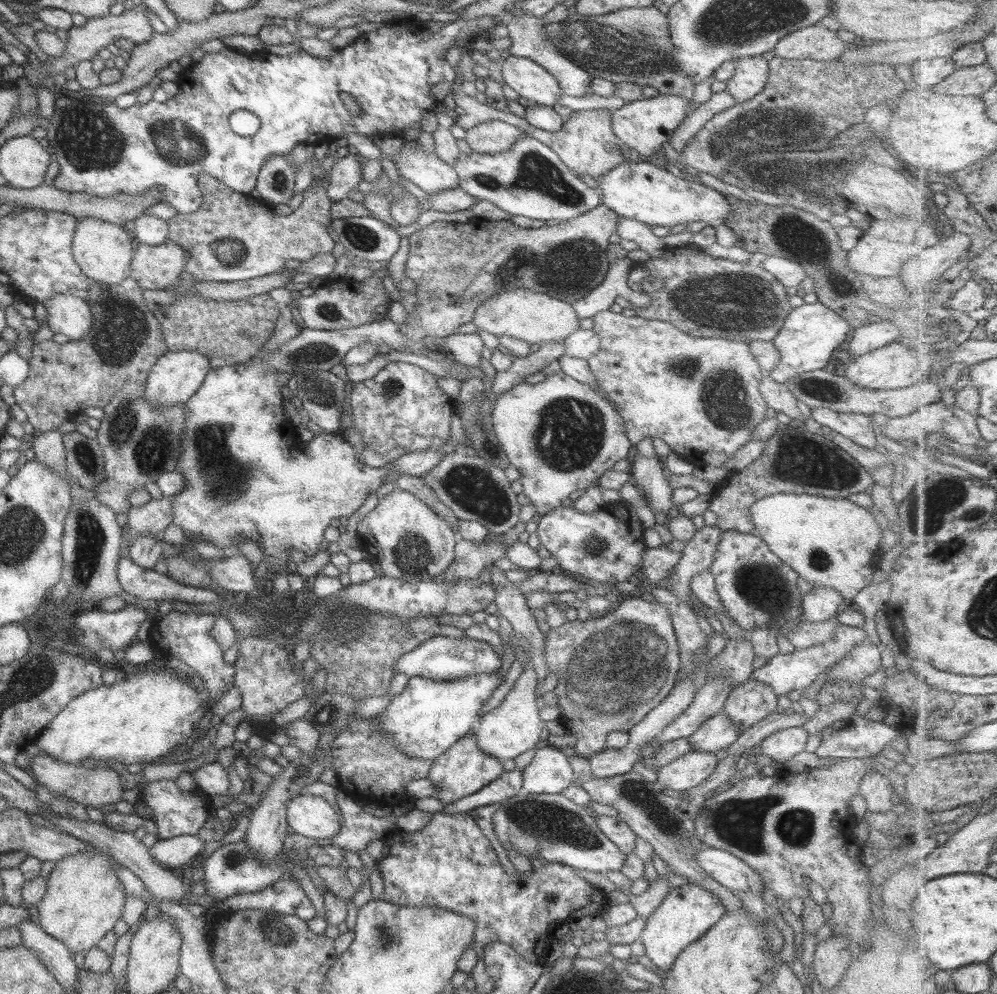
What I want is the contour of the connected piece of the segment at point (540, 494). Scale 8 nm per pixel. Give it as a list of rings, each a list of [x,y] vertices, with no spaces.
[[[560,371],[549,373],[544,380],[535,384],[522,381],[511,386],[493,399],[489,412],[501,450],[508,464],[520,472],[522,492],[540,516],[561,507],[571,492],[583,491],[591,486],[615,462],[625,459],[632,445],[626,437],[622,418],[607,400],[599,392]]]

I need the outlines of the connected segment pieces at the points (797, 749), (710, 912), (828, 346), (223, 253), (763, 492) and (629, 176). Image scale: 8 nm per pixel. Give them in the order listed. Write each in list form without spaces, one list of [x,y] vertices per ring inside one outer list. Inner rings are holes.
[[[790,727],[767,736],[760,744],[761,755],[775,762],[787,761],[802,752],[808,735],[801,727]]]
[[[693,884],[670,887],[665,898],[655,911],[645,919],[638,937],[644,948],[644,955],[659,970],[669,970],[675,958],[690,942],[703,936],[724,913],[724,906],[707,890]]]
[[[818,301],[793,308],[785,316],[779,332],[770,340],[777,349],[778,359],[767,377],[775,383],[785,384],[789,378],[801,372],[829,368],[829,360],[835,358],[831,352],[848,338],[851,330],[845,319]]]
[[[198,174],[196,185],[200,190],[199,208],[189,214],[176,213],[167,219],[168,236],[171,242],[186,253],[187,260],[183,273],[199,282],[235,282],[251,278],[263,277],[284,269],[285,262],[297,260],[299,263],[310,260],[317,255],[331,252],[334,242],[329,238],[330,205],[332,202],[321,189],[311,189],[311,184],[305,189],[303,201],[289,215],[278,215],[271,206],[263,205],[261,199],[250,194],[239,194],[227,188],[222,182],[208,174]]]
[[[782,425],[764,440],[763,452],[746,467],[717,484],[708,503],[715,514],[716,527],[735,533],[753,533],[750,506],[756,500],[775,493],[810,494],[825,498],[850,498],[873,486],[869,471],[859,466],[843,449],[827,438],[807,431],[802,425]]]
[[[625,160],[595,178],[597,188],[601,192],[601,203],[608,206],[617,216],[636,220],[649,228],[671,228],[678,224],[688,226],[689,223],[697,221],[715,228],[717,225],[723,225],[730,216],[730,204],[720,192],[697,181],[675,177],[663,166],[643,162]]]

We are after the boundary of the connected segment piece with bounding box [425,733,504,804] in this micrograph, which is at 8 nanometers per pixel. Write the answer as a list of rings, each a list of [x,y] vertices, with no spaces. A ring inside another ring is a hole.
[[[471,733],[459,738],[459,741],[449,746],[444,754],[434,758],[425,779],[433,785],[431,798],[436,798],[441,804],[449,804],[479,791],[489,782],[496,780],[503,772],[502,763],[477,749],[477,743],[475,743],[475,738]]]

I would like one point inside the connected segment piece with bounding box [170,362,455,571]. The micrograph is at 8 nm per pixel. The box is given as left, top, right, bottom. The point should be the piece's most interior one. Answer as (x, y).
(243, 479)

